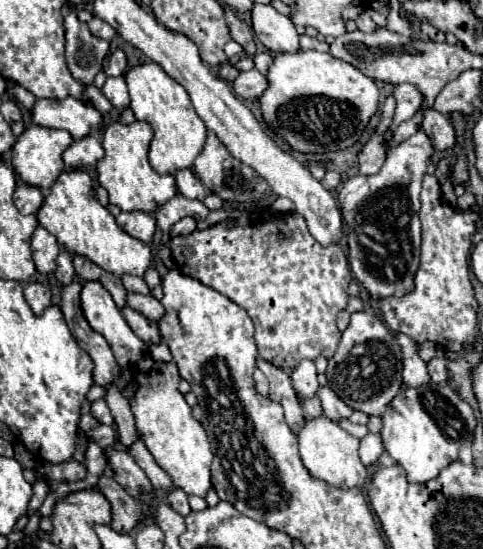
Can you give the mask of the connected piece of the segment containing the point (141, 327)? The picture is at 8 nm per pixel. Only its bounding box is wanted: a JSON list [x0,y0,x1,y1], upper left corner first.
[121,307,161,343]

